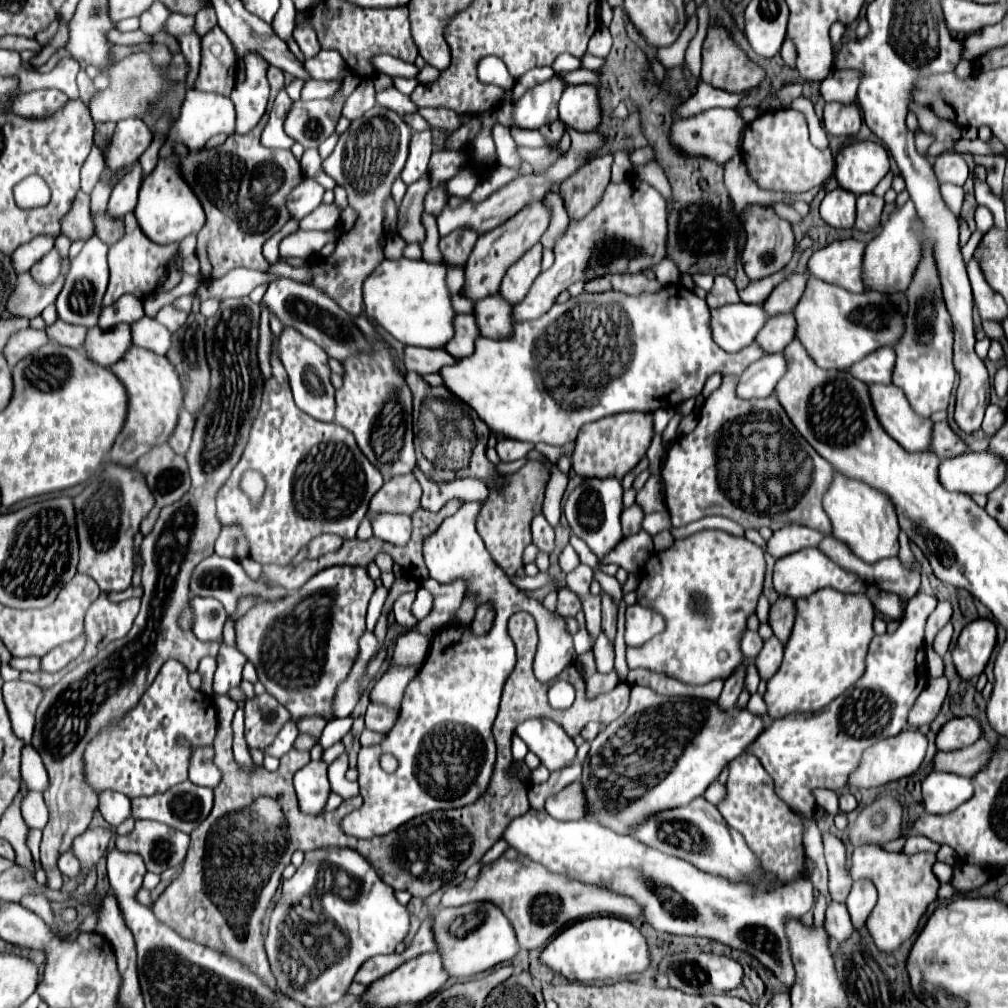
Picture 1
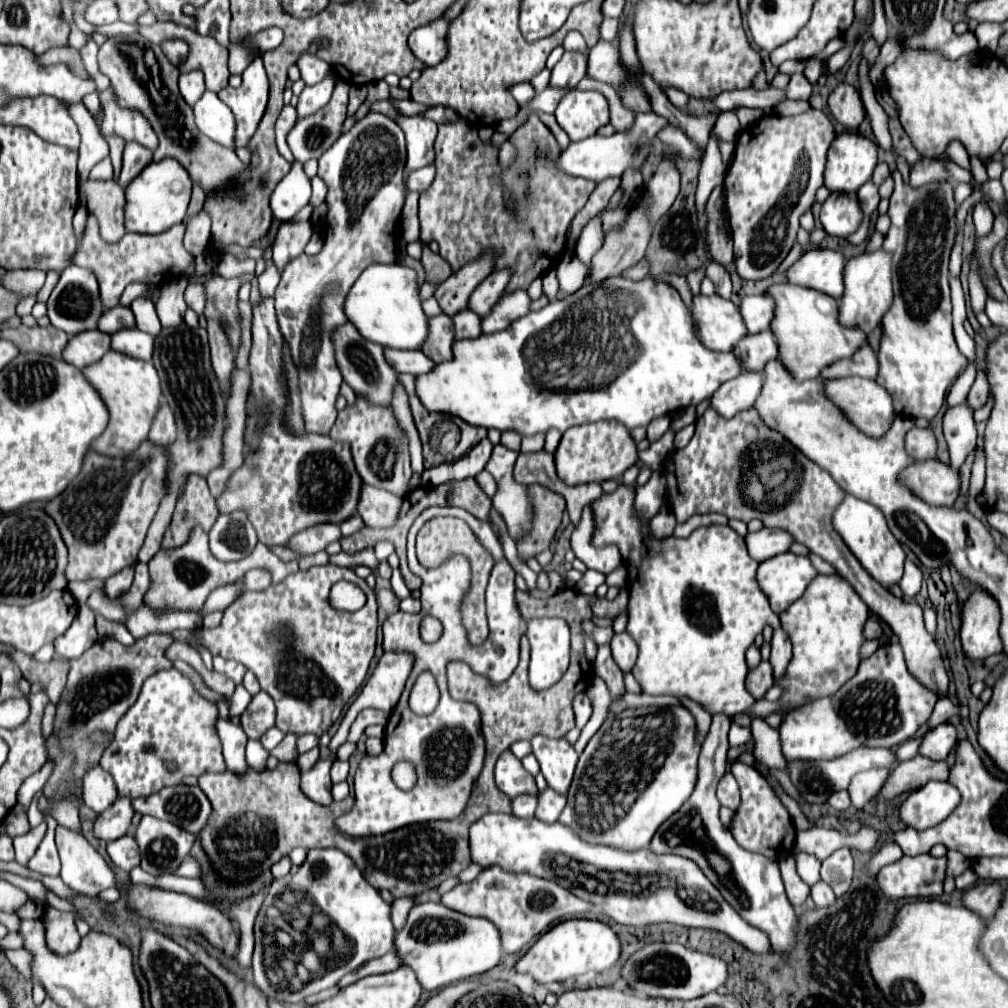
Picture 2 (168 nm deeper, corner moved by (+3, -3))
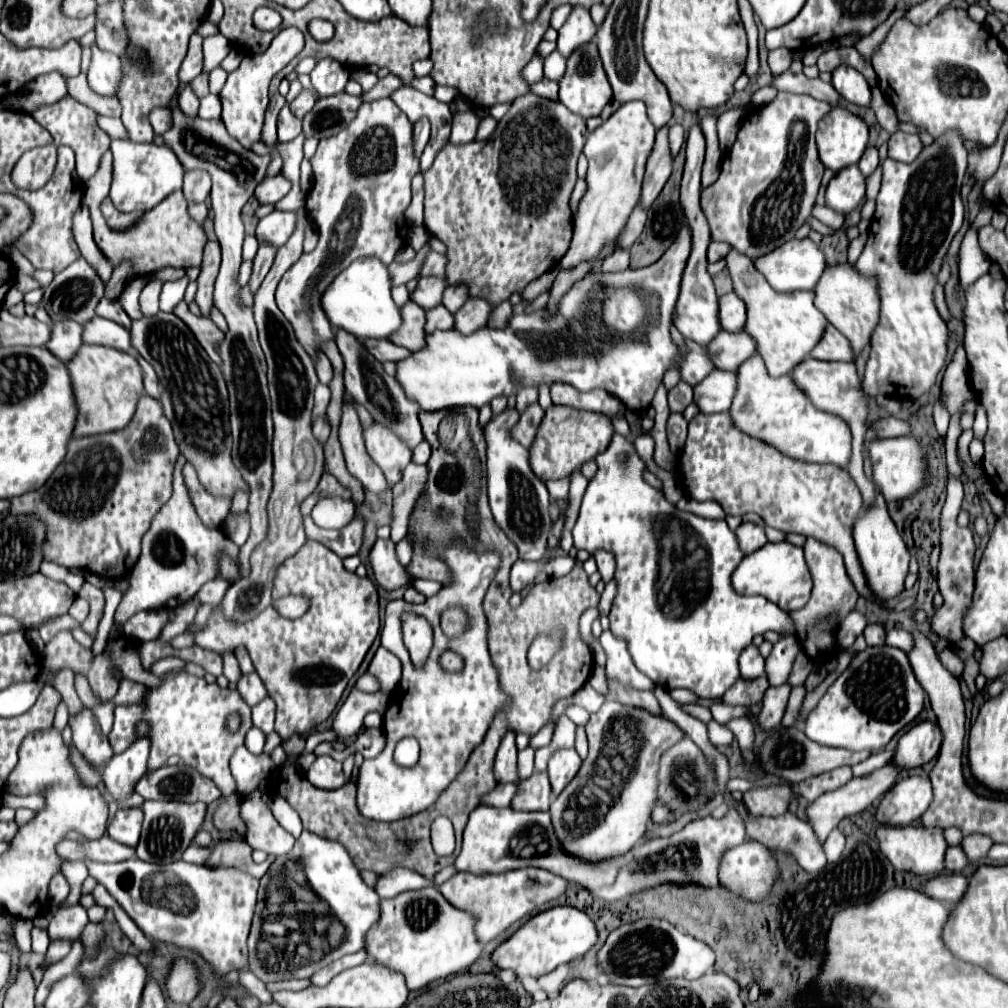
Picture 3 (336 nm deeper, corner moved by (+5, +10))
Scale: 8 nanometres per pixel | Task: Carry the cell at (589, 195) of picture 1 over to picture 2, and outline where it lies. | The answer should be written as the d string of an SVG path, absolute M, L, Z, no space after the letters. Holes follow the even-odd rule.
M534 114L512 134L510 142L520 154L516 164L508 172L502 172L498 147L485 146L474 125L463 118L438 125L434 144L436 178L432 186L420 194L420 238L436 240L440 244L440 256L450 262L452 270L460 270L460 266L478 258L482 250L498 250L498 268L518 266L518 274L514 274L514 282L510 282L510 290L516 290L522 286L528 288L536 276L542 276L550 266L560 262L558 258L566 250L566 230L576 212L588 202L596 182L554 170L554 160L560 154L558 144L552 132ZM502 178L506 186L512 186L516 192L524 190L524 184L530 186L532 200L518 200L516 216L504 206Z

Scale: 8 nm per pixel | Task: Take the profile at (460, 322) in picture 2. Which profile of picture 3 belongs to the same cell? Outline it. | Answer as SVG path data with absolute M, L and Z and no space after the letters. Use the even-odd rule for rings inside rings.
M438 305L426 313L424 331L432 333L436 329L452 329L452 321L454 321L454 315L448 313L448 309L444 309L442 305Z

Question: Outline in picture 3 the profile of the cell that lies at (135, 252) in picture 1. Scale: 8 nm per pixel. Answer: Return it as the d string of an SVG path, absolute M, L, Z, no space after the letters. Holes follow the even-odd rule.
M107 151L102 157L102 163L100 163L100 169L96 171L96 175L86 181L86 195L84 195L82 203L86 203L90 207L90 217L94 223L94 239L96 239L98 247L102 249L102 253L110 259L112 265L118 265L120 261L128 259L134 263L134 269L138 275L152 275L154 271L158 271L162 267L188 269L188 267L198 267L202 263L202 249L204 249L208 237L206 237L204 227L198 225L188 215L186 199L184 199L182 191L170 193L160 205L156 205L156 209L148 211L132 229L120 233L120 231L112 231L100 213L100 204L109 196L111 183L112 152Z

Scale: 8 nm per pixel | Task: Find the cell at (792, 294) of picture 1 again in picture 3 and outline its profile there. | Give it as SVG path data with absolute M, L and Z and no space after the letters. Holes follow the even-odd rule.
M728 293L720 297L720 327L728 333L738 333L744 327L746 309L736 293Z

